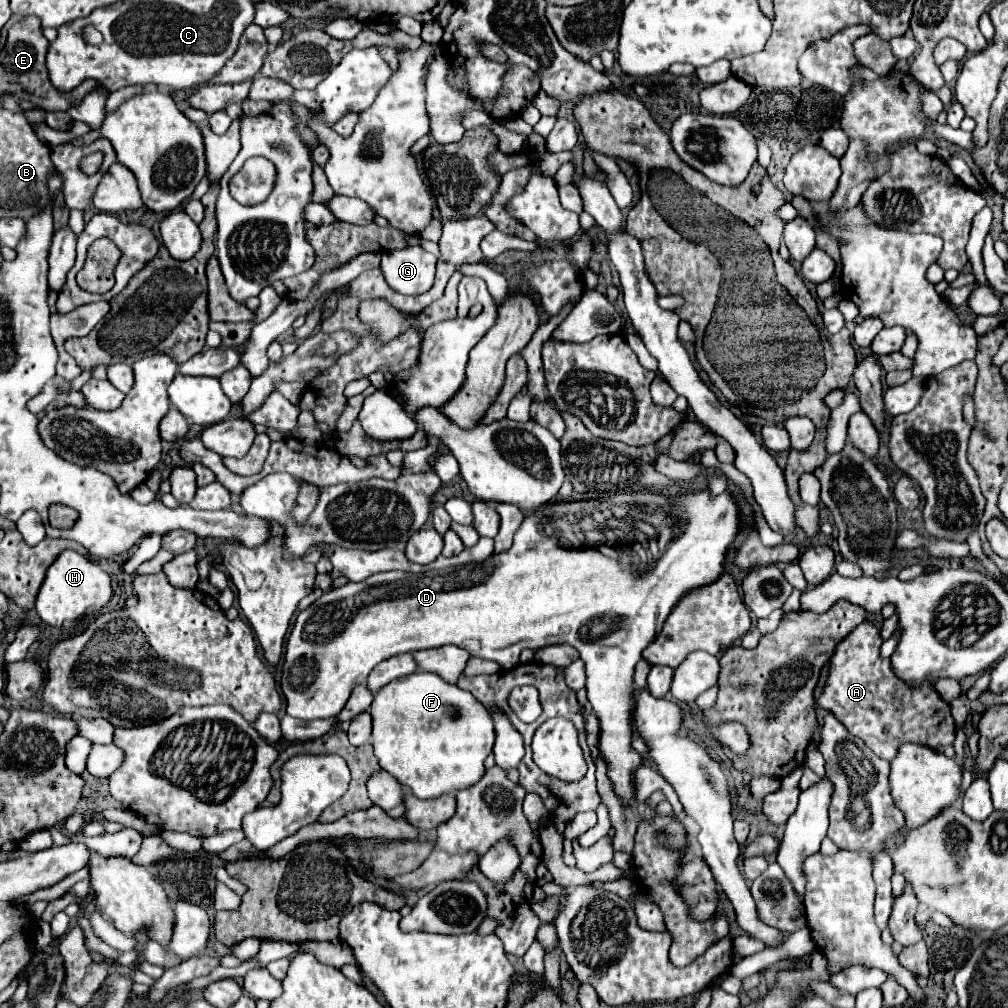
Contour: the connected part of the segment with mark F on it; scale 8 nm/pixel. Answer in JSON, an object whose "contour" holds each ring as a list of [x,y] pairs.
{"contour":[[[413,672],[383,686],[371,708],[373,748],[379,766],[409,788],[417,798],[437,798],[481,780],[485,758],[493,750],[492,715],[471,692],[447,684],[437,674]]]}

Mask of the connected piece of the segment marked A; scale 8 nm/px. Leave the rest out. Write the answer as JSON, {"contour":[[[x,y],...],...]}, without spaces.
{"contour":[[[869,622],[857,626],[853,634],[839,642],[829,664],[829,678],[823,696],[817,700],[817,706],[833,712],[837,720],[853,732],[853,736],[865,740],[867,748],[883,760],[891,762],[899,746],[905,742],[925,744],[949,758],[955,758],[955,726],[949,704],[939,698],[929,682],[919,688],[911,688],[903,680],[895,678],[891,662],[879,656],[881,644],[883,640],[879,636],[879,628]]]}

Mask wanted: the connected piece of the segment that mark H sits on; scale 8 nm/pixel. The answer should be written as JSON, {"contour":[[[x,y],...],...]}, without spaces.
{"contour":[[[65,550],[61,556],[57,556],[55,564],[49,566],[35,608],[45,624],[55,628],[71,628],[81,616],[99,612],[109,602],[111,594],[111,578],[97,562],[85,558],[75,550]]]}

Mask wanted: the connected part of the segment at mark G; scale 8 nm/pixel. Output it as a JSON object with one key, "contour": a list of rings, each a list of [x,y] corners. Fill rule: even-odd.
{"contour":[[[421,246],[391,250],[381,256],[385,282],[399,294],[419,296],[433,286],[437,258]]]}

